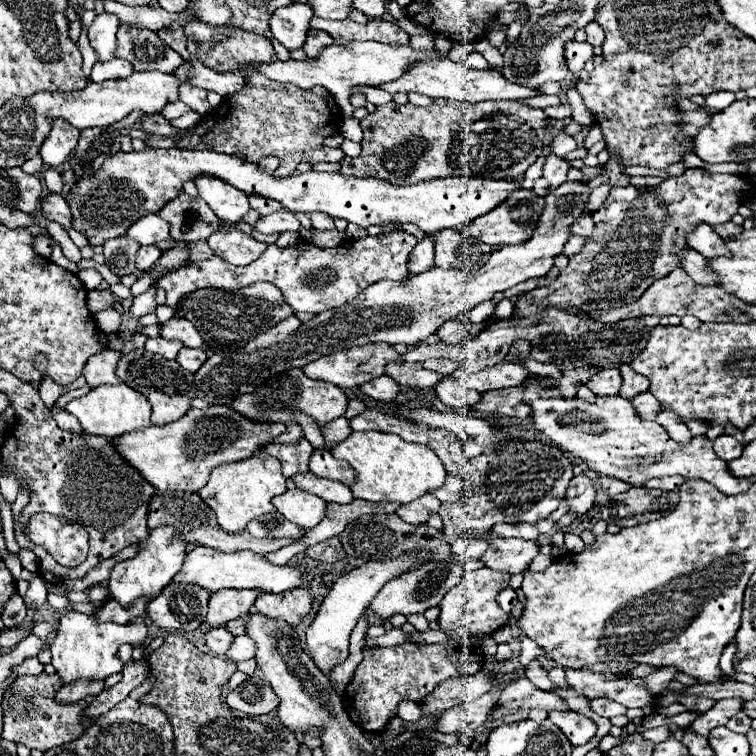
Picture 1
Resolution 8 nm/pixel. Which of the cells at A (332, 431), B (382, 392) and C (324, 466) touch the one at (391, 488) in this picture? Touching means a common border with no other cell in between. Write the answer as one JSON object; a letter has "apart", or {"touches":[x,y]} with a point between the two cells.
{"A":{"touches":[340,441]},"B":"apart","C":{"touches":[348,463]}}

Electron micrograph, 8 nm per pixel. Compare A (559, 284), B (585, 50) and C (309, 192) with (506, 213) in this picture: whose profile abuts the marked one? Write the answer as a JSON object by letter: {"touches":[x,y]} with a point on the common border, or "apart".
{"A":"apart","B":"apart","C":{"touches":[490,210]}}

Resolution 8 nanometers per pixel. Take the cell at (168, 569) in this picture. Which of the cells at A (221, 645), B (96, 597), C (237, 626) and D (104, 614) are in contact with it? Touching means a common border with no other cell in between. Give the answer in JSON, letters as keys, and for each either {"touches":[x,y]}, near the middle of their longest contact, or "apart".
{"A":"apart","B":{"touches":[108,590]},"C":"apart","D":{"touches":[131,605]}}

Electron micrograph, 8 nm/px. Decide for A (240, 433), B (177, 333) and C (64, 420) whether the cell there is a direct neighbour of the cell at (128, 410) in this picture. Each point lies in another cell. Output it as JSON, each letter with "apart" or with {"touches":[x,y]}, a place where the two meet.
{"A":{"touches":[132,431]},"B":"apart","C":{"touches":[76,419]}}

